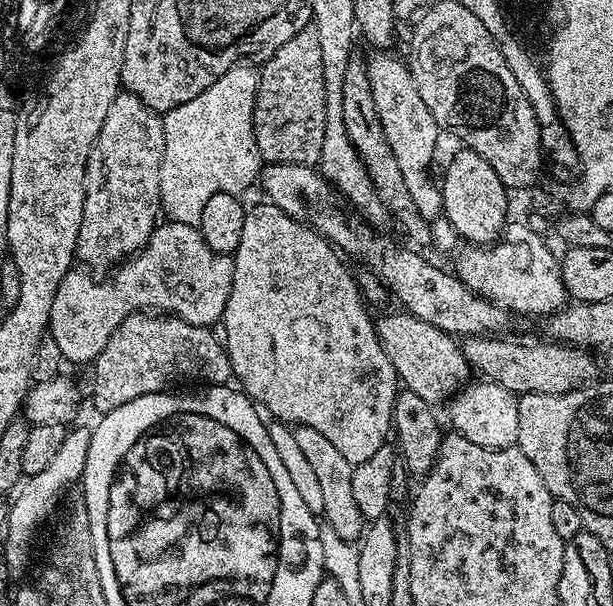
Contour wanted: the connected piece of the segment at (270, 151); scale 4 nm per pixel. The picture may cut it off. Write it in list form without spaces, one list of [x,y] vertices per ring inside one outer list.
[[[313,25],[300,29],[296,37],[291,37],[272,57],[261,64],[258,71],[258,88],[254,98],[254,136],[256,145],[260,149],[263,160],[266,163],[291,163],[292,165],[304,165],[305,167],[314,167],[320,157],[320,149],[324,149],[324,129],[326,128],[326,90],[324,89],[324,64],[320,54],[320,41],[316,38],[316,29]]]

